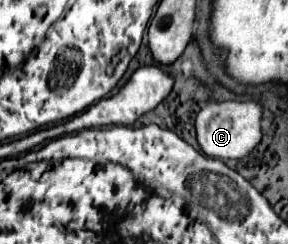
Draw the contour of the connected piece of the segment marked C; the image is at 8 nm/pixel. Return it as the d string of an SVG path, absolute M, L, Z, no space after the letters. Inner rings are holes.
M215 102L201 108L195 118L197 142L205 156L241 160L261 142L261 104L259 102Z

